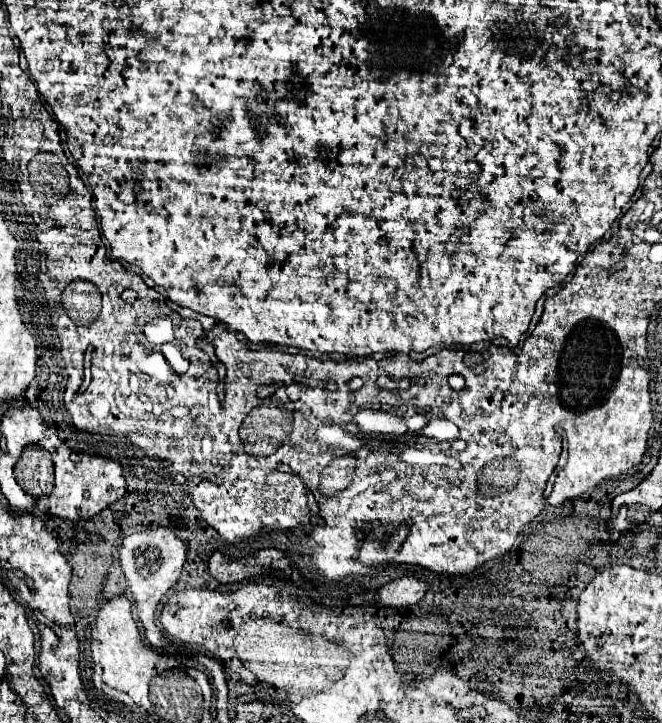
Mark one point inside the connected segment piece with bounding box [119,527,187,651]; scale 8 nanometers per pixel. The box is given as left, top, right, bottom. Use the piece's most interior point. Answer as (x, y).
(152, 561)

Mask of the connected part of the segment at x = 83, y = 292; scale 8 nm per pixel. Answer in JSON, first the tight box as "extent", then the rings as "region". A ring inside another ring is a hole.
{"extent":[61,279,105,325],"region":[[[73,279],[69,289],[61,293],[61,301],[65,301],[65,313],[69,313],[73,321],[81,321],[81,325],[89,325],[93,317],[101,317],[105,311],[105,293],[99,293],[93,281]]]}

